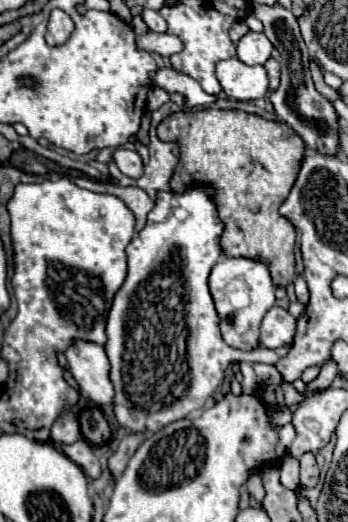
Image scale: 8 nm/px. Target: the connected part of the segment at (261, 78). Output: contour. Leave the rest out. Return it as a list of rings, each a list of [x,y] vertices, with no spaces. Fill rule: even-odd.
[[[238,58],[218,62],[216,76],[228,98],[236,100],[258,100],[268,92],[268,76],[264,66],[246,66]]]

